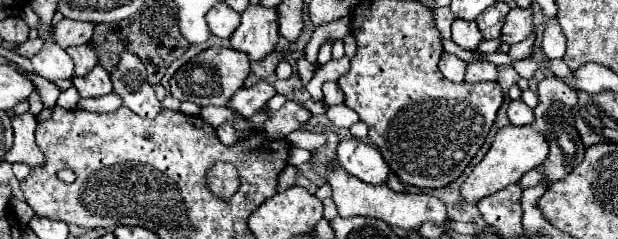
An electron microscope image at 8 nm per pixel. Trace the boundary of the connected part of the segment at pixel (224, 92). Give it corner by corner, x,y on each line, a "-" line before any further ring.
210,47
190,59
184,67
180,67
170,79
170,93
178,101
192,101
198,107
228,107
232,95
244,85
246,75
250,73
248,55
236,49
226,47

